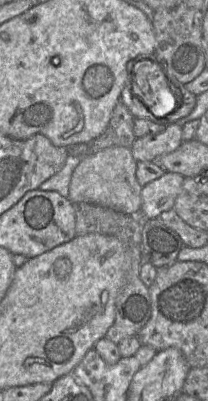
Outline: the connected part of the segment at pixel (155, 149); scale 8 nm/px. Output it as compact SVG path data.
M174 123L156 135L136 138L131 147L133 157L137 162L157 161L162 155L176 150L183 142L182 128Z

